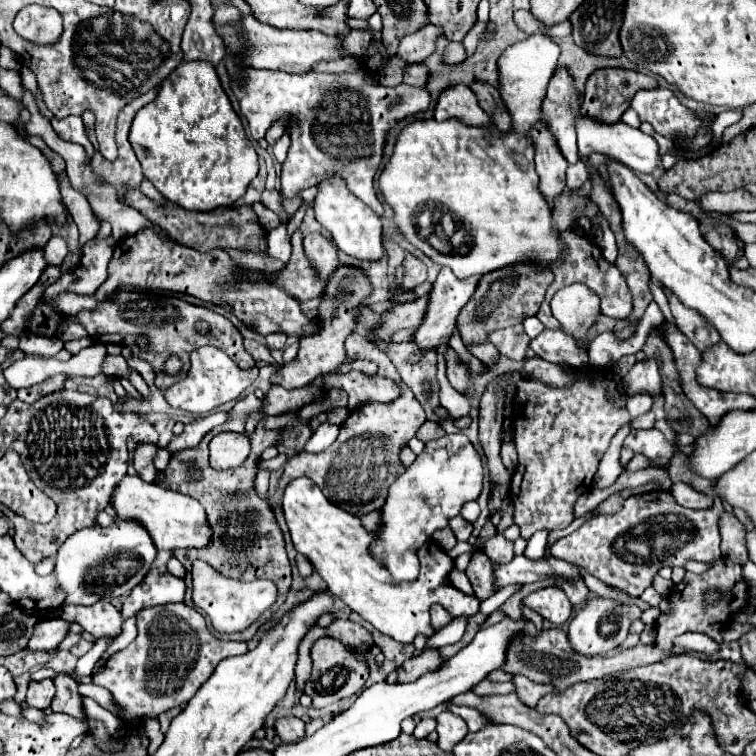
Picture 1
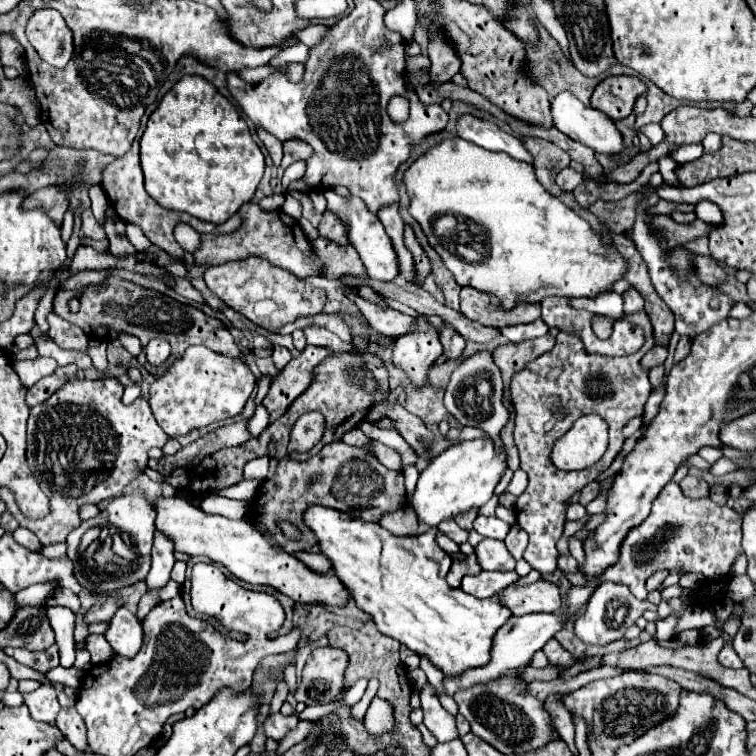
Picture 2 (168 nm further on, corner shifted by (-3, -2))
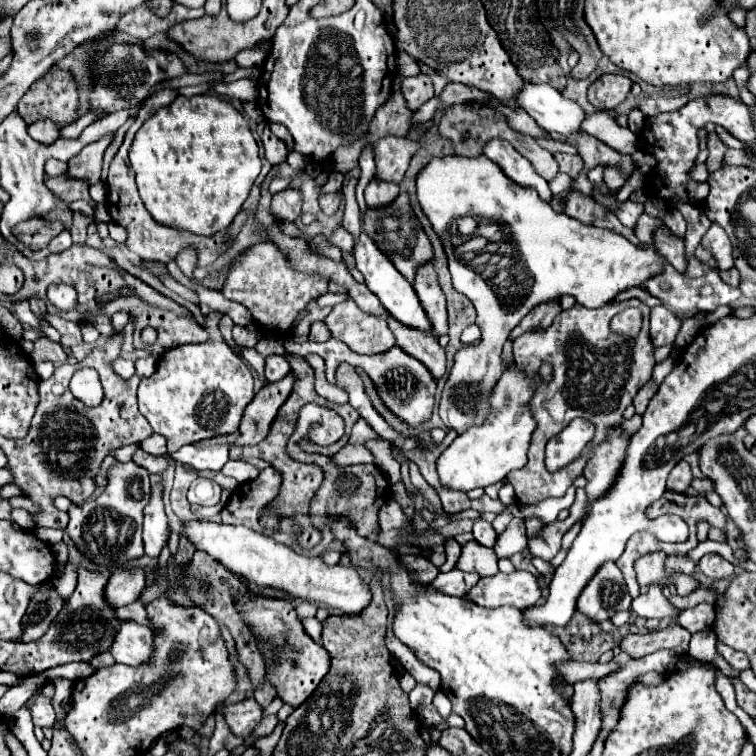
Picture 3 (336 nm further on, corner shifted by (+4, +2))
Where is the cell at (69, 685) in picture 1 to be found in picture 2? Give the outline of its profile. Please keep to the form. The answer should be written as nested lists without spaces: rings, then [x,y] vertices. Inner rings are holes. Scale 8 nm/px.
[[[61,708],[57,720],[57,728],[63,732],[63,736],[77,748],[87,748],[87,736],[85,736],[85,722],[81,722],[81,716],[77,716],[75,708]]]

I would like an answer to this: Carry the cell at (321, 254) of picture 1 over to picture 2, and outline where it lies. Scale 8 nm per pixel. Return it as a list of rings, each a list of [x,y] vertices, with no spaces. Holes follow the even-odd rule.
[[[325,212],[323,214],[323,220],[319,224],[319,236],[321,238],[327,238],[339,246],[347,246],[349,240],[347,240],[347,234],[345,234],[345,226],[341,226],[341,220],[337,220],[337,216]]]

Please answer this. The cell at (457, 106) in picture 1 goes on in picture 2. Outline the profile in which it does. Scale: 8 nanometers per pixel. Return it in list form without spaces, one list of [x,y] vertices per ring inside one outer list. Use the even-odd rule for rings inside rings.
[[[461,114],[457,118],[457,136],[493,152],[507,152],[515,160],[523,160],[529,164],[533,162],[533,156],[523,148],[517,136],[501,130],[497,124],[485,118],[473,114]]]

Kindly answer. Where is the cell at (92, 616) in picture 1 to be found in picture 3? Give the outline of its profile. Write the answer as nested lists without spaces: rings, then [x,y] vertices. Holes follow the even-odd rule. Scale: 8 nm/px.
[[[124,620],[110,654],[116,662],[128,666],[142,666],[152,660],[154,632],[148,626],[140,626],[134,620]]]

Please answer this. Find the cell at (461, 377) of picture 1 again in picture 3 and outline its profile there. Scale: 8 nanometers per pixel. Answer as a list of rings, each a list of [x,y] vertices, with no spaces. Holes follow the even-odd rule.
[[[432,262],[422,264],[416,268],[416,280],[414,290],[432,322],[434,334],[442,336],[448,332],[448,318],[446,318],[446,298],[438,284],[438,274],[432,266]]]

